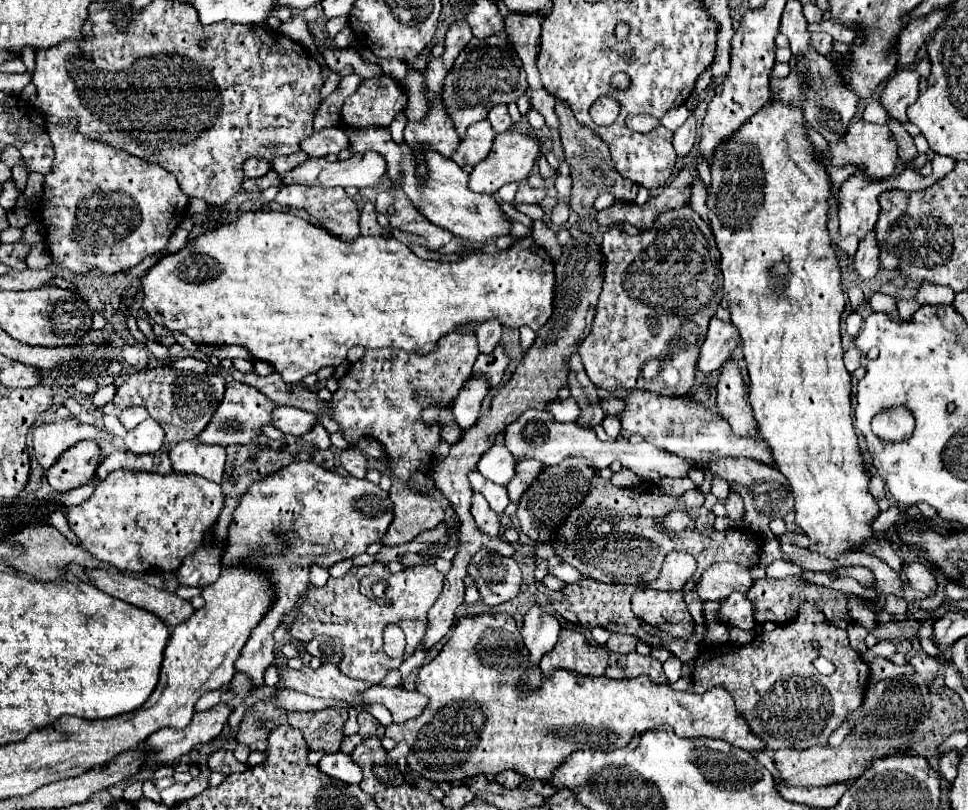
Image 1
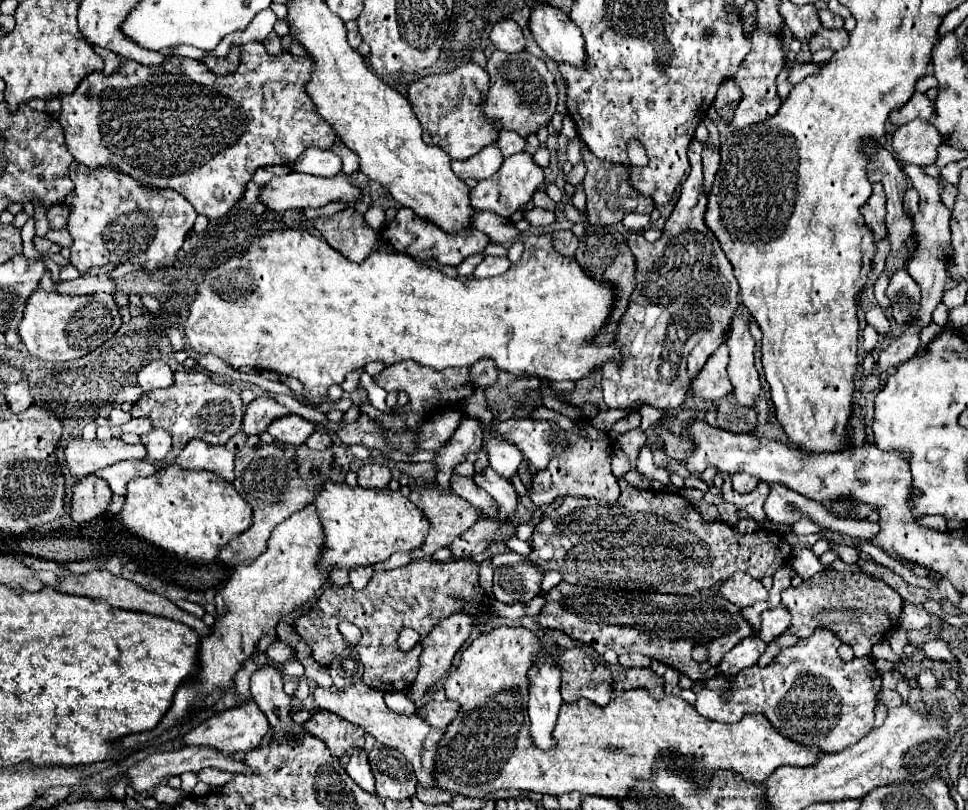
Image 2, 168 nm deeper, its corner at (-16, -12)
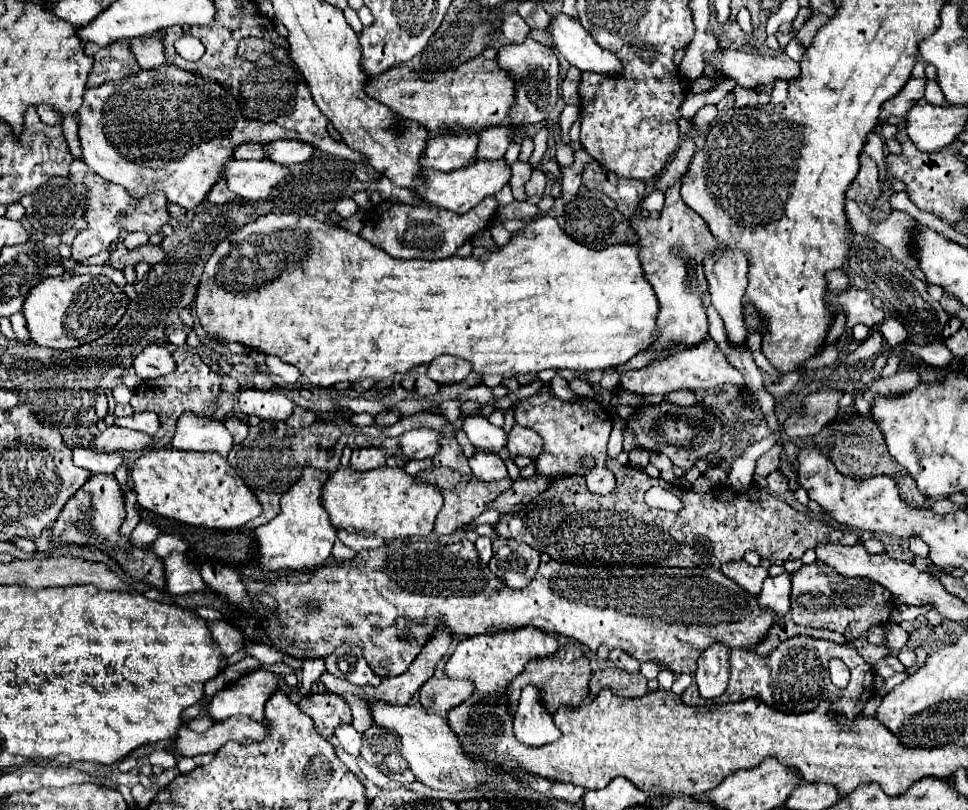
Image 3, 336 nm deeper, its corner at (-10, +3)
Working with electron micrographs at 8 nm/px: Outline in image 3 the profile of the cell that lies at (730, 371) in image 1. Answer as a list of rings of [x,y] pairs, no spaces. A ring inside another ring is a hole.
[[[718,250],[714,256],[706,256],[704,260],[704,274],[710,286],[710,298],[712,306],[718,310],[720,318],[724,320],[724,330],[728,334],[728,344],[734,348],[742,348],[746,344],[746,322],[744,322],[744,294],[746,294],[746,274],[748,274],[748,264],[746,258],[740,252],[730,252],[730,250]]]

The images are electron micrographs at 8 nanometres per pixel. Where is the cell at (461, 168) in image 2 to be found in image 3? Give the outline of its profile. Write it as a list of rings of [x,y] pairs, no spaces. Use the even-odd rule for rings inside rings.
[[[476,134],[434,136],[428,140],[422,164],[426,168],[450,172],[450,170],[472,164],[476,160],[476,150],[478,150]]]

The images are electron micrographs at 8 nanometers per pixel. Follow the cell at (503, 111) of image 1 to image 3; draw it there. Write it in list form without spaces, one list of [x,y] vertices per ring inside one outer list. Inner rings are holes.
[[[498,124],[494,128],[486,128],[480,132],[480,144],[478,144],[478,154],[476,158],[484,158],[484,160],[496,160],[502,158],[510,146],[510,138],[512,138],[512,128]]]

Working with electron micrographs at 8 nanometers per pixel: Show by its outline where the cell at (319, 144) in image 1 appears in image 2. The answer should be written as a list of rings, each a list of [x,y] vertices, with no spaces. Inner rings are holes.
[[[310,147],[308,151],[304,151],[304,155],[300,155],[300,159],[296,159],[296,163],[290,163],[288,167],[292,167],[298,173],[308,173],[316,177],[334,177],[340,173],[342,161],[332,151]]]

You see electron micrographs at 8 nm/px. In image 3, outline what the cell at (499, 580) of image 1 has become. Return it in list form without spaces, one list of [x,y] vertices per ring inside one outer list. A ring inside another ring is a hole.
[[[498,538],[492,542],[492,558],[488,562],[490,572],[498,576],[508,588],[520,590],[534,580],[536,570],[540,566],[540,552],[516,542]]]

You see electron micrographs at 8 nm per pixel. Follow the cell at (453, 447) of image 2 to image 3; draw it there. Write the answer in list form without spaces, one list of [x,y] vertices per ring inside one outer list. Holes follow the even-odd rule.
[[[418,428],[418,430],[404,432],[400,436],[400,446],[408,458],[424,460],[424,458],[434,458],[438,454],[442,438],[444,438],[444,432],[438,432],[432,428]]]

